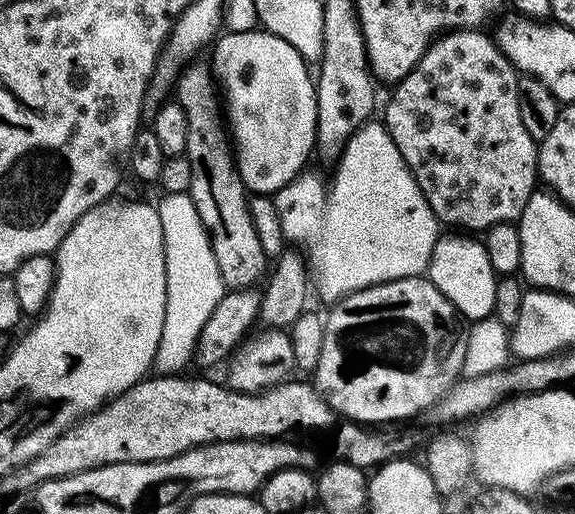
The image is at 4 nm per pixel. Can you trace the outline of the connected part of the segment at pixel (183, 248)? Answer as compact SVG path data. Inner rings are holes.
M169 193L158 201L166 255L166 319L162 323L162 339L158 343L155 368L172 375L193 356L200 332L226 292L220 280L218 263L208 242L208 233L200 226L198 211L187 193Z

